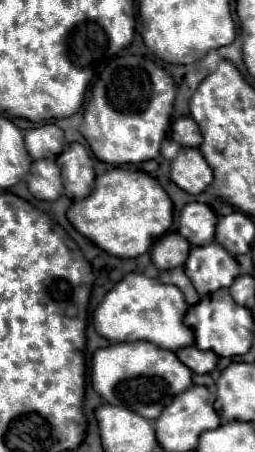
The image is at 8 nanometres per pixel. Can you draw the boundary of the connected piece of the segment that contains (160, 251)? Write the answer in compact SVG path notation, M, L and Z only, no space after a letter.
M168 232L154 244L152 262L158 270L170 270L170 268L184 266L190 248L192 246L184 236L180 236L178 232Z

